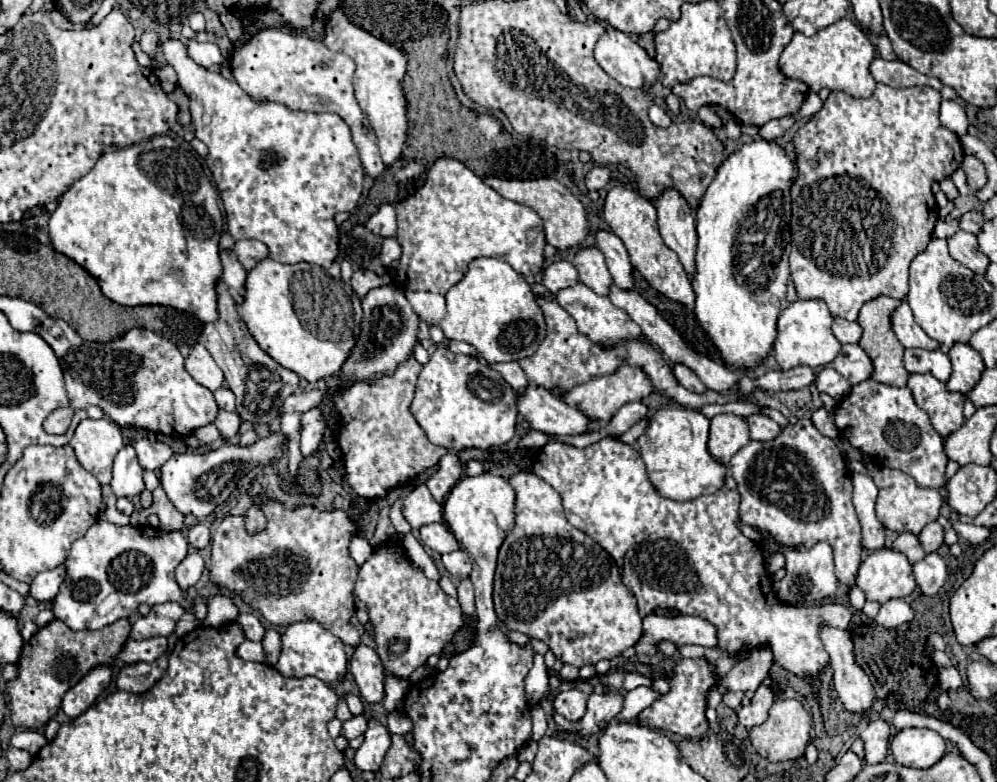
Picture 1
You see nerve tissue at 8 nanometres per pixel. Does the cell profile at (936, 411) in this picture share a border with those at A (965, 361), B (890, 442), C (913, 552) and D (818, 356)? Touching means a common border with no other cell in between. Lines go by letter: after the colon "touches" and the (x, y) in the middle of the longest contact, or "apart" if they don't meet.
A: touches (954, 391)
B: touches (924, 411)
C: apart
D: apart

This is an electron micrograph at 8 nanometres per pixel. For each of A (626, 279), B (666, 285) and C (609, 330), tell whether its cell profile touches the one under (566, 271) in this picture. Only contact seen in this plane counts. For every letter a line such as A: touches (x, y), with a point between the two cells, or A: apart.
A: apart
B: apart
C: touches (567, 287)

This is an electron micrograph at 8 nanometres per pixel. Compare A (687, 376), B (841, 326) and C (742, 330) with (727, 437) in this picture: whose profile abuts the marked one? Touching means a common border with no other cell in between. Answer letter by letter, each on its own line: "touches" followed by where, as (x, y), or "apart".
A: apart
B: apart
C: apart

